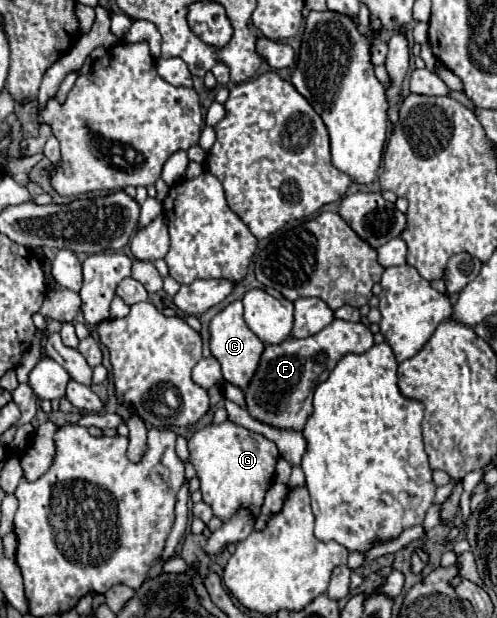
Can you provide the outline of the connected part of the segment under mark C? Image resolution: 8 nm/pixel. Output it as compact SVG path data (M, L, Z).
M241 301L229 303L221 313L217 313L211 319L211 323L209 323L209 349L211 349L211 355L221 365L223 379L245 389L249 385L257 365L259 365L259 357L261 357L265 345L261 343L261 339L257 339L257 335L253 335L253 331L249 331L249 327L245 327Z

